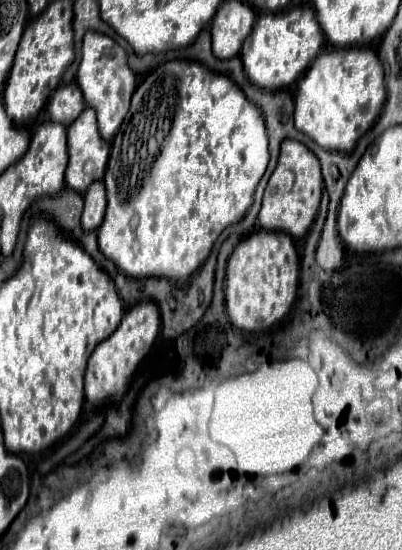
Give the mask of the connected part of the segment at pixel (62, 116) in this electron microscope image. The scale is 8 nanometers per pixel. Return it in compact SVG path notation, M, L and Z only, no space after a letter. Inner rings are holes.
M76 83L60 85L52 93L46 109L48 109L52 121L58 121L62 125L70 125L70 121L74 121L82 113L82 109L84 109L82 91L78 89Z

